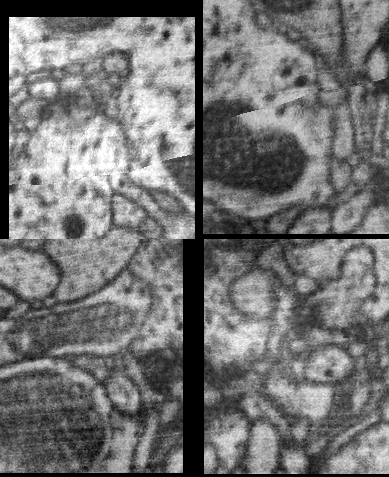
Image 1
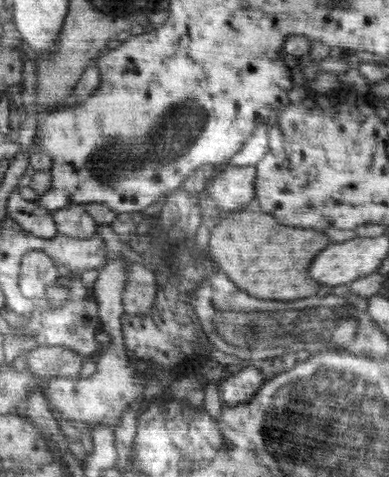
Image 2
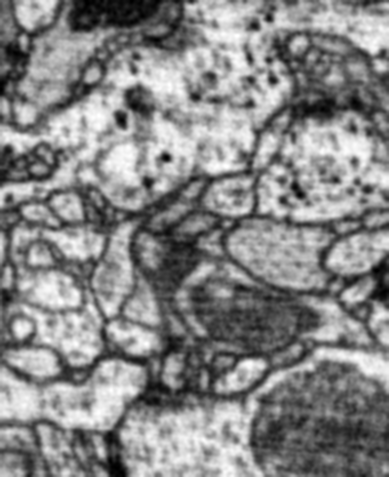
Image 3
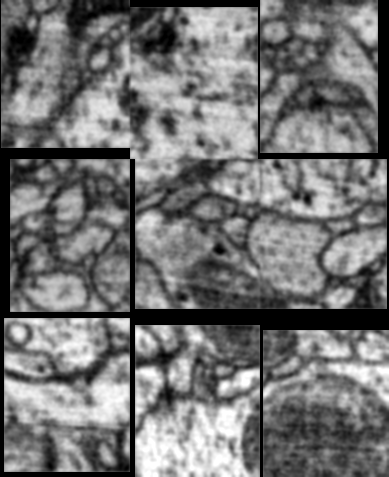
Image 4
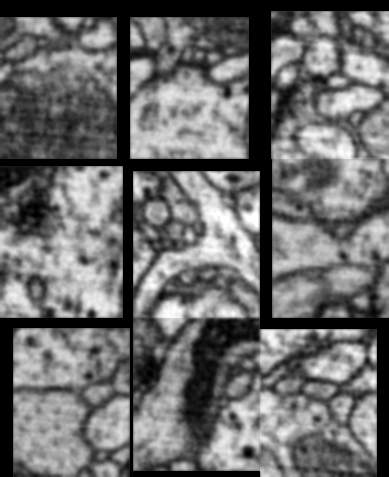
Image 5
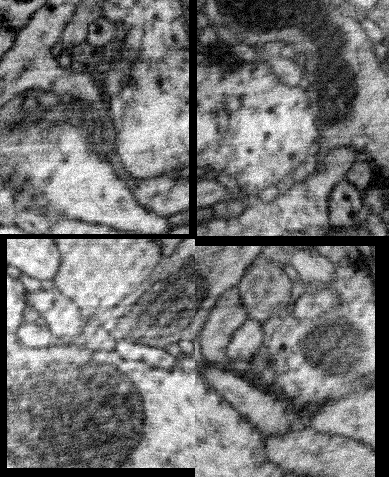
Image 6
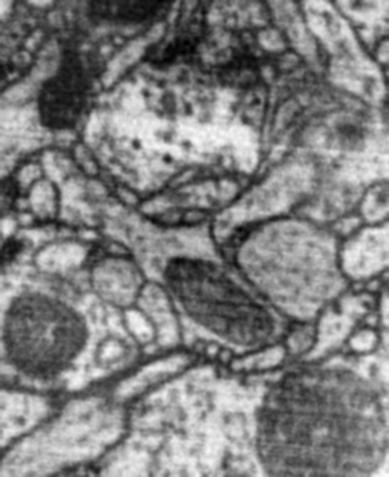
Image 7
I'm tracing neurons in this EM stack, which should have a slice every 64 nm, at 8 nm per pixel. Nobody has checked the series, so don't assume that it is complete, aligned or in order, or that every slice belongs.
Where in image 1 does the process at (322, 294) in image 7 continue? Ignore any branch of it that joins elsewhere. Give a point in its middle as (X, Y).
(102, 244)

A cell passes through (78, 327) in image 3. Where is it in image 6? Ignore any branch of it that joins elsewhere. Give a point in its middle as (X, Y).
(332, 357)

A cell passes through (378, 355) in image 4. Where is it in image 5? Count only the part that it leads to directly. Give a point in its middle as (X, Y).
(103, 35)

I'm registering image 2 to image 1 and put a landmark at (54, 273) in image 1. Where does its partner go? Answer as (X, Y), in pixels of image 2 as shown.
(312, 267)

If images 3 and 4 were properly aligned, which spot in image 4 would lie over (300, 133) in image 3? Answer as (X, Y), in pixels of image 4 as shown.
(289, 123)

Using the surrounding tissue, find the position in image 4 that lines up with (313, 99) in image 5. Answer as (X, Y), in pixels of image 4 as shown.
(50, 247)

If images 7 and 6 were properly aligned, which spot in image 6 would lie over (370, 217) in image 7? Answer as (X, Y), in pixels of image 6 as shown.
(4, 216)

